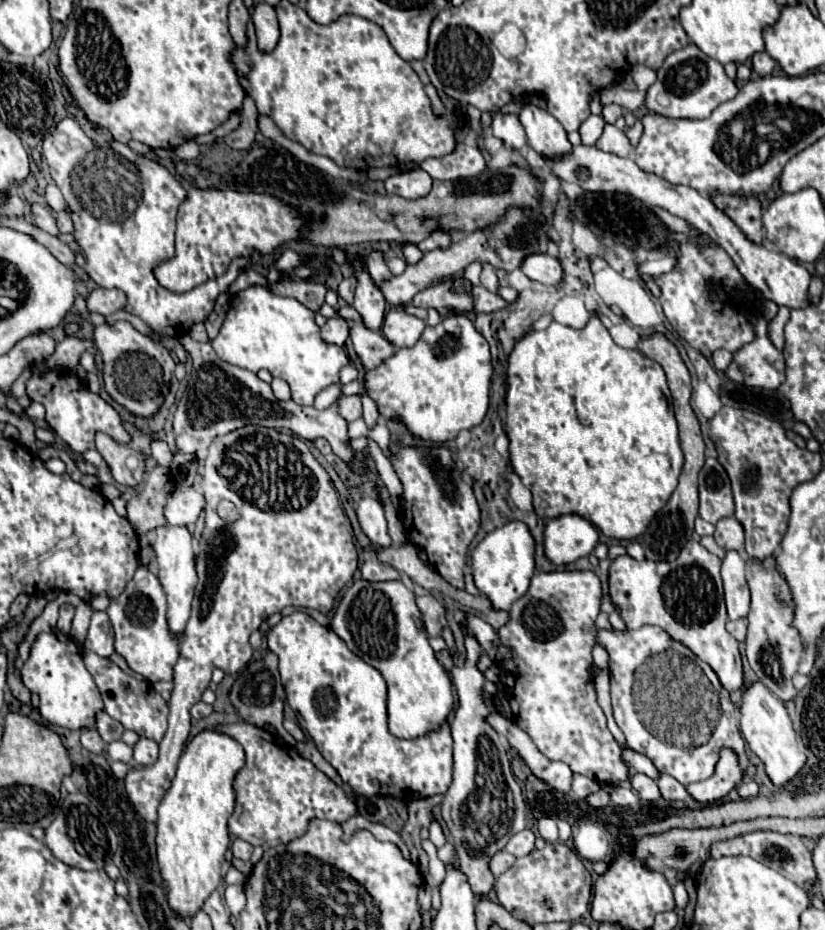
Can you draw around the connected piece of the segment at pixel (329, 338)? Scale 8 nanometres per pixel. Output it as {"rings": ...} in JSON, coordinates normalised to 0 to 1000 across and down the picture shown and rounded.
{"rings":[[[407,341],[405,345],[400,343],[400,347],[395,347],[390,354],[388,354],[388,360],[395,369],[405,369],[405,371],[417,371],[417,367],[422,365],[422,347],[415,343],[415,341]]]}

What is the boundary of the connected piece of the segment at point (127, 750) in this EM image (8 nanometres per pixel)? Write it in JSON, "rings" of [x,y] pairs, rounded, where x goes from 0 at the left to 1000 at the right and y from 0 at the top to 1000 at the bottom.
{"rings":[[[141,797],[133,801],[133,816],[158,820],[160,818],[160,803],[155,803],[150,797]]]}

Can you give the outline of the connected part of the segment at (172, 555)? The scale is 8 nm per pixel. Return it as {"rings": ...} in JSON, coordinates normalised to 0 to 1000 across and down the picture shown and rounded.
{"rings":[[[194,567],[179,573],[179,580],[189,592],[192,603],[192,623],[204,640],[204,672],[206,678],[218,681],[225,674],[225,668],[230,663],[230,648],[235,644],[235,631],[238,631],[238,595],[233,588],[233,575],[225,567]]]}

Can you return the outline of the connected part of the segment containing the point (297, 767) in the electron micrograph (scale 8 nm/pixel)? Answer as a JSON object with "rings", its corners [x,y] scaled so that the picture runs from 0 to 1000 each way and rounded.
{"rings":[[[303,777],[264,780],[262,784],[281,790],[298,808],[298,823],[288,831],[286,846],[286,870],[276,881],[276,894],[305,909],[339,909],[368,898],[378,878],[415,885],[432,876],[429,863],[419,857],[417,848],[402,842],[390,829],[385,829],[373,816],[364,814],[361,808],[344,799],[337,790],[325,788]]]}

